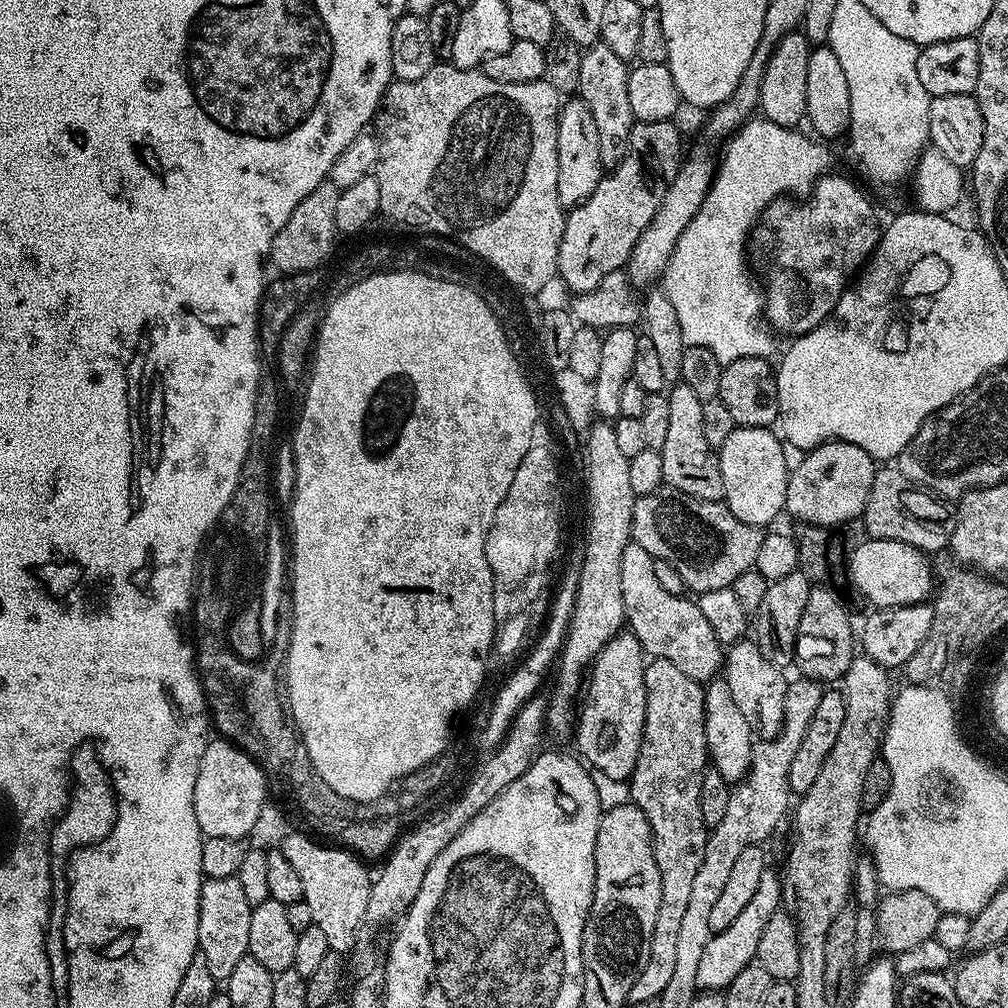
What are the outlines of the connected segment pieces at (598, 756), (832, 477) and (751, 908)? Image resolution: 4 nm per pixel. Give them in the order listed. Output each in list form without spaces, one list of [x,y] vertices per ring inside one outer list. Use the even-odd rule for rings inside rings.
[[[631,630],[621,631],[620,635],[614,637],[610,642],[606,642],[606,646],[592,661],[591,669],[586,676],[586,687],[583,689],[582,699],[579,701],[578,711],[574,716],[574,741],[576,740],[577,748],[575,751],[593,769],[602,771],[609,778],[625,782],[632,779],[638,750],[642,746],[642,734],[646,722],[645,663],[646,654]]]
[[[828,440],[825,444],[819,444],[811,449],[808,456],[800,465],[791,469],[786,490],[786,502],[784,503],[787,515],[793,516],[793,521],[801,524],[816,524],[819,528],[835,529],[835,524],[844,524],[847,520],[859,521],[864,514],[864,507],[870,498],[870,486],[874,486],[874,478],[878,467],[862,446],[854,446],[845,440]]]
[[[772,866],[765,867],[762,878],[758,881],[758,887],[754,890],[754,895],[750,898],[750,903],[726,926],[726,930],[713,932],[712,937],[706,942],[706,950],[702,950],[702,959],[698,965],[698,978],[696,979],[697,989],[706,992],[720,992],[738,978],[741,970],[746,970],[746,966],[756,959],[758,950],[758,938],[766,930],[770,923],[770,918],[781,911],[784,903],[784,881],[781,873],[772,869]]]

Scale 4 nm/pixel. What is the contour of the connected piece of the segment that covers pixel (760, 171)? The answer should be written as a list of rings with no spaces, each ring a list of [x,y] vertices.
[[[750,118],[744,124],[740,125],[731,136],[727,137],[725,144],[728,145],[724,148],[724,157],[720,160],[720,168],[718,164],[718,167],[715,169],[710,190],[706,194],[706,198],[702,202],[698,214],[694,214],[694,218],[690,218],[690,226],[686,226],[686,230],[682,230],[682,234],[674,246],[674,254],[670,254],[668,264],[664,267],[662,273],[662,287],[666,298],[670,298],[670,302],[674,306],[674,311],[678,314],[678,326],[682,326],[682,338],[684,339],[685,345],[690,347],[706,347],[707,350],[710,350],[710,352],[714,354],[714,357],[716,357],[721,365],[734,362],[738,358],[750,358],[751,356],[763,356],[768,358],[773,355],[771,352],[772,336],[774,337],[774,332],[762,315],[764,311],[765,293],[762,291],[761,285],[760,288],[756,285],[755,278],[748,273],[748,268],[744,265],[744,243],[750,240],[750,234],[748,238],[748,231],[752,228],[752,232],[753,229],[757,227],[758,221],[763,217],[764,211],[772,205],[774,200],[787,197],[789,194],[796,198],[807,197],[812,187],[816,185],[817,180],[831,169],[828,168],[832,164],[832,152],[828,149],[831,147],[829,147],[823,139],[813,138],[811,135],[808,136],[803,136],[800,130],[796,128],[783,128],[763,118]]]

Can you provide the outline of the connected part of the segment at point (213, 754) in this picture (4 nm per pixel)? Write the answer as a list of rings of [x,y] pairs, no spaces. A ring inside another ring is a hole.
[[[209,739],[194,782],[194,814],[205,837],[244,840],[260,820],[264,794],[266,781],[261,768],[231,740]]]

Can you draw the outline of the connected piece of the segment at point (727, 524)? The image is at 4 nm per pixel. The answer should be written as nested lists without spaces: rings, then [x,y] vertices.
[[[667,486],[645,496],[637,496],[634,502],[632,540],[642,546],[642,550],[646,550],[653,560],[670,562],[670,566],[682,574],[685,589],[692,594],[730,588],[738,574],[753,571],[761,535],[761,529],[739,523],[727,504],[718,500],[699,500]]]

